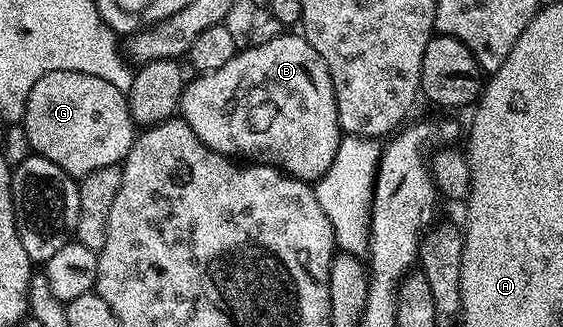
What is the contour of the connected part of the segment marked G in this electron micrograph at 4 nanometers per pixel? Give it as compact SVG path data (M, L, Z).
M50 71L42 75L28 96L22 126L35 156L50 159L50 163L62 167L62 171L77 179L83 179L86 174L102 167L120 165L128 156L134 140L134 122L125 90L114 87L114 83L106 83L106 79L98 79L98 75L78 71Z

